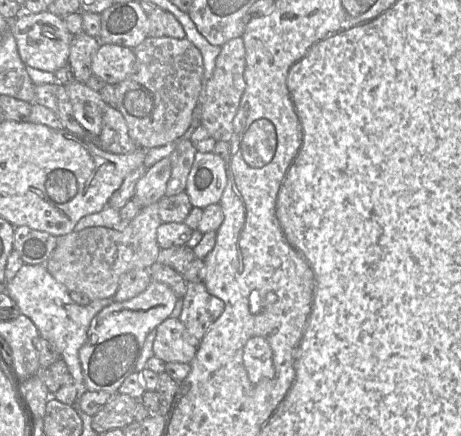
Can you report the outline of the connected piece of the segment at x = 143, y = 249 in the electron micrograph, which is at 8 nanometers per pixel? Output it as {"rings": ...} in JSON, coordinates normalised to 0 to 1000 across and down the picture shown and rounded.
{"rings":[[[343,468],[310,475],[267,530],[206,518],[124,544],[124,560],[100,601],[104,624],[148,667],[178,670],[197,690],[243,681],[260,635],[291,615],[325,615],[341,601],[347,564],[341,525],[351,511]]]}

